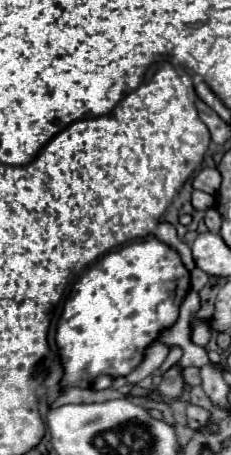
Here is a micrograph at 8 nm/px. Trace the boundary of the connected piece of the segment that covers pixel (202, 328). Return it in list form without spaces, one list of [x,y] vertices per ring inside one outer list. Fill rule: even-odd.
[[[193,320],[193,330],[191,330],[191,338],[195,344],[205,346],[209,342],[209,326],[205,322],[195,322]]]

